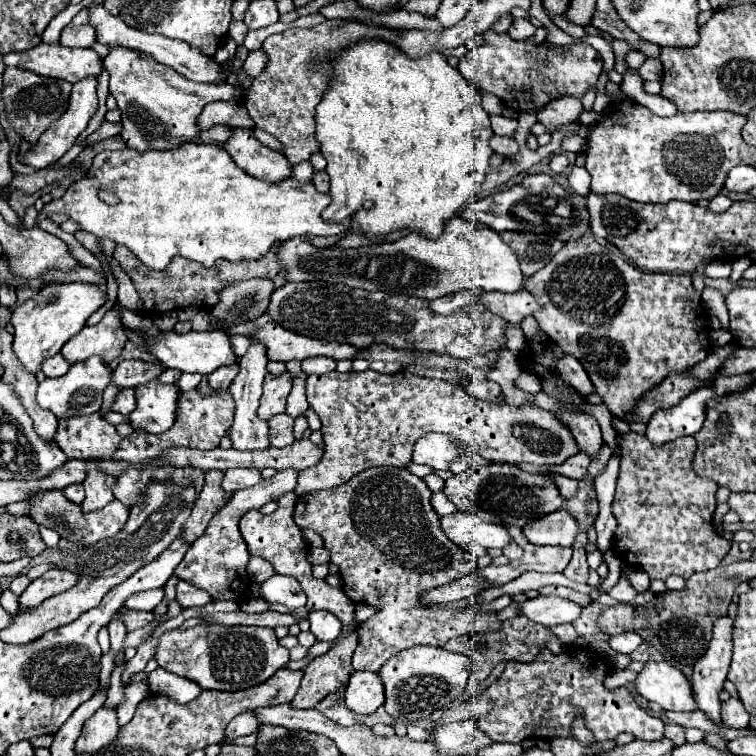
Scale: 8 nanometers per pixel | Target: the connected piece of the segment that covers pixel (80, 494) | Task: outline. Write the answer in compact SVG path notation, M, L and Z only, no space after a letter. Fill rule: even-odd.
M71 484L67 488L63 488L63 494L67 496L69 502L81 502L85 498L85 492L83 492L83 484Z

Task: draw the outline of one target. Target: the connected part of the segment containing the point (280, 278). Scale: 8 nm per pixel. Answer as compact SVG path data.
M276 241L273 248L259 260L241 260L241 262L225 262L225 260L217 260L211 268L203 268L201 264L195 264L187 258L181 258L177 256L175 260L171 260L171 274L161 270L153 270L153 268L147 268L141 264L141 260L137 260L133 256L133 252L129 248L123 248L123 246L115 246L113 250L113 258L119 260L119 264L123 266L123 270L129 274L129 278L133 280L135 288L140 297L143 299L144 311L151 312L151 308L155 308L157 312L171 312L171 310L179 310L179 308L189 308L189 306L203 306L203 308L209 308L217 302L217 294L231 282L235 280L247 280L247 278L255 278L255 276L265 276L265 278L271 278L275 282L275 286L283 286L287 280L285 280L285 270L281 268L281 262L277 260L277 252L279 252L279 246L283 242Z

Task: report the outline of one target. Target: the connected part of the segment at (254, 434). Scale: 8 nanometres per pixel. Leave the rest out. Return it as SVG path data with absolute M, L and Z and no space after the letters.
M253 342L243 358L239 358L239 374L229 386L229 392L235 400L235 420L231 426L231 442L237 450L263 450L269 446L269 428L267 422L257 418L257 406L259 406L259 396L261 396L261 386L263 378L267 374L267 352L263 344Z

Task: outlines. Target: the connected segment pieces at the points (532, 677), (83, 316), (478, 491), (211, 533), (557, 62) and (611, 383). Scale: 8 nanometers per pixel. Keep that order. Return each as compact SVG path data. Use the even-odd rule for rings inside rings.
M547 648L533 664L509 662L499 680L485 690L485 698L495 700L495 708L485 718L473 722L495 742L523 742L525 738L565 738L577 710L583 712L587 728L597 740L607 742L617 734L629 732L639 740L661 740L663 720L641 710L625 688L607 690L603 678L609 672L609 660L589 648L567 648L555 656Z
M51 282L31 300L19 304L13 310L11 324L15 328L13 334L15 356L31 374L37 374L41 370L43 360L55 356L61 350L61 346L71 336L75 336L85 326L87 318L103 304L105 304L105 294L95 286L89 286L85 282L71 282L71 284Z
M489 464L481 468L467 468L465 472L445 480L443 492L461 512L475 514L487 522L515 524L519 528L563 506L563 498L559 494L559 488L555 486L553 472L545 470L539 474L527 474L515 464Z
M293 468L279 470L273 478L263 480L263 482L251 486L251 488L235 492L233 498L213 516L213 522L209 522L203 536L199 536L189 547L174 574L179 579L195 584L197 588L203 588L215 602L219 602L219 600L243 602L243 600L237 600L237 598L245 598L247 592L249 592L249 576L247 576L249 550L247 550L247 546L241 538L239 520L247 510L261 508L263 504L279 498L281 494L293 492L295 484L297 484L297 476L299 476L299 472L295 472Z
M487 30L485 32L485 44L467 52L467 56L461 58L461 62L459 62L459 70L469 80L467 84L477 88L479 92L487 90L487 92L499 96L505 106L509 106L517 112L525 112L525 110L539 110L547 102L561 98L561 96L575 96L581 100L581 96L593 84L597 84L597 78L603 72L603 58L593 46L583 44L583 42L577 42L571 46L553 46L547 42L535 44L533 38L517 42L517 40L511 40L507 34L497 34L493 30Z
M591 234L567 240L547 266L525 282L525 288L541 304L541 312L535 312L541 330L563 348L563 352L575 356L583 364L595 392L615 418L627 420L627 414L647 390L655 388L669 374L683 372L705 360L711 350L707 310L703 308L701 296L695 292L689 274L643 272L629 264L617 248L601 244Z

